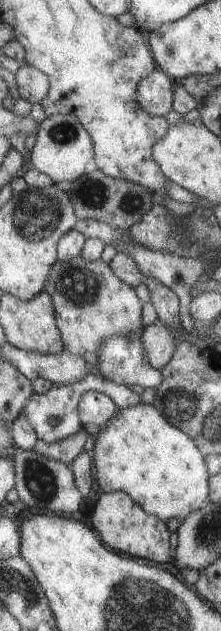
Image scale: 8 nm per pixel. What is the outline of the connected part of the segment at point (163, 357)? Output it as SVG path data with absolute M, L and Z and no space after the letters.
M157 319L142 332L142 344L146 348L146 362L150 366L158 366L160 370L170 362L176 350L176 338L170 326Z

